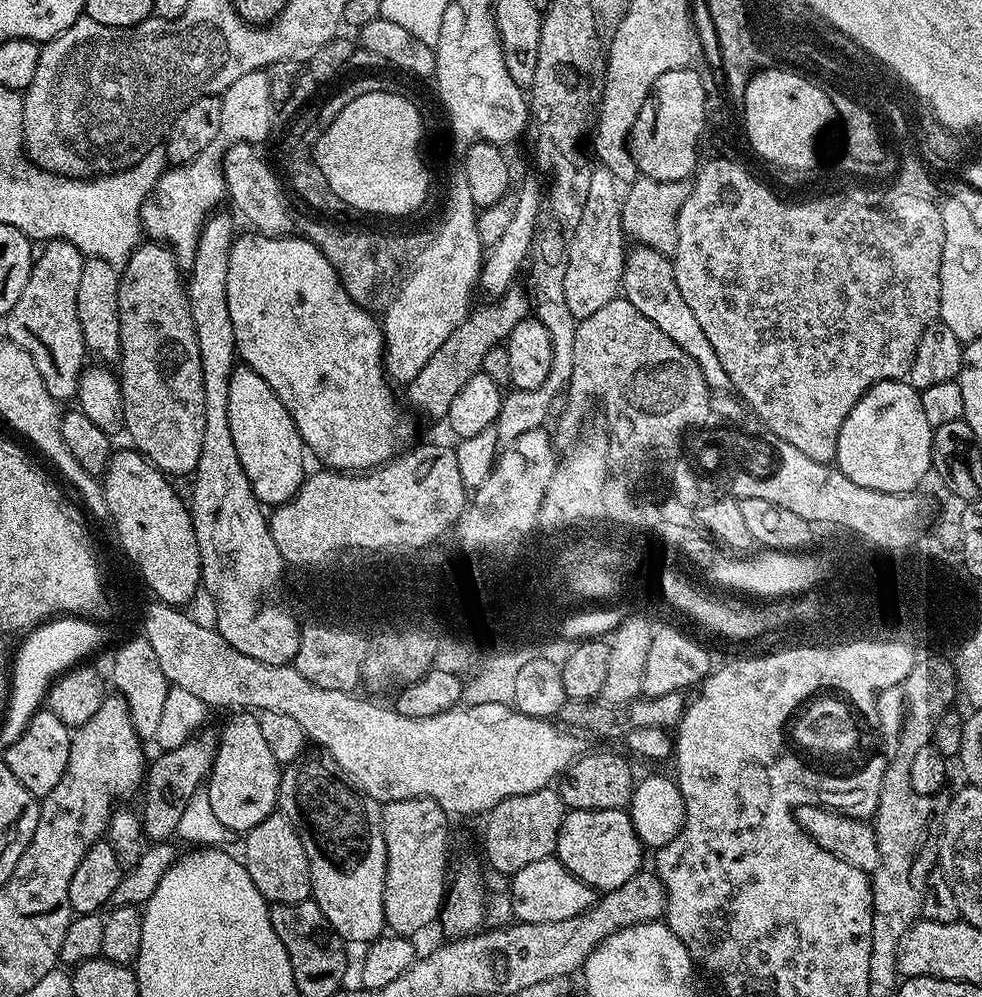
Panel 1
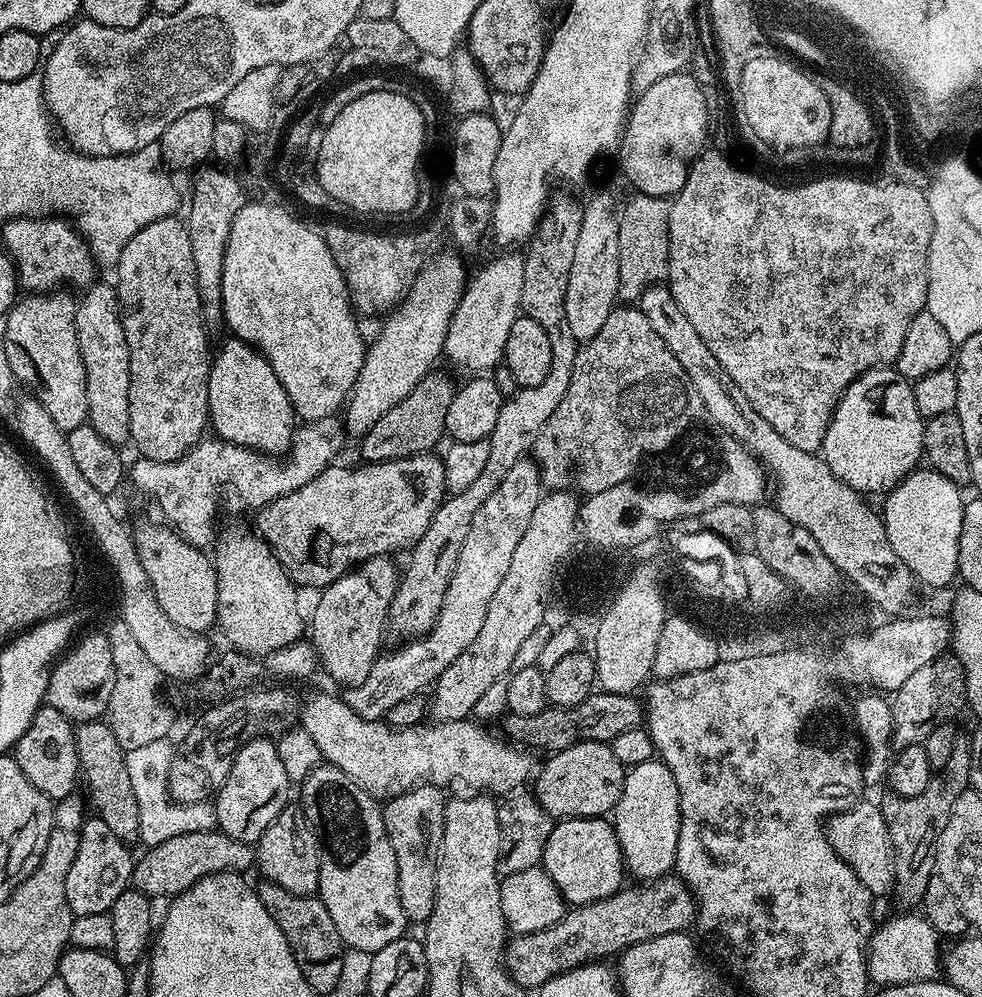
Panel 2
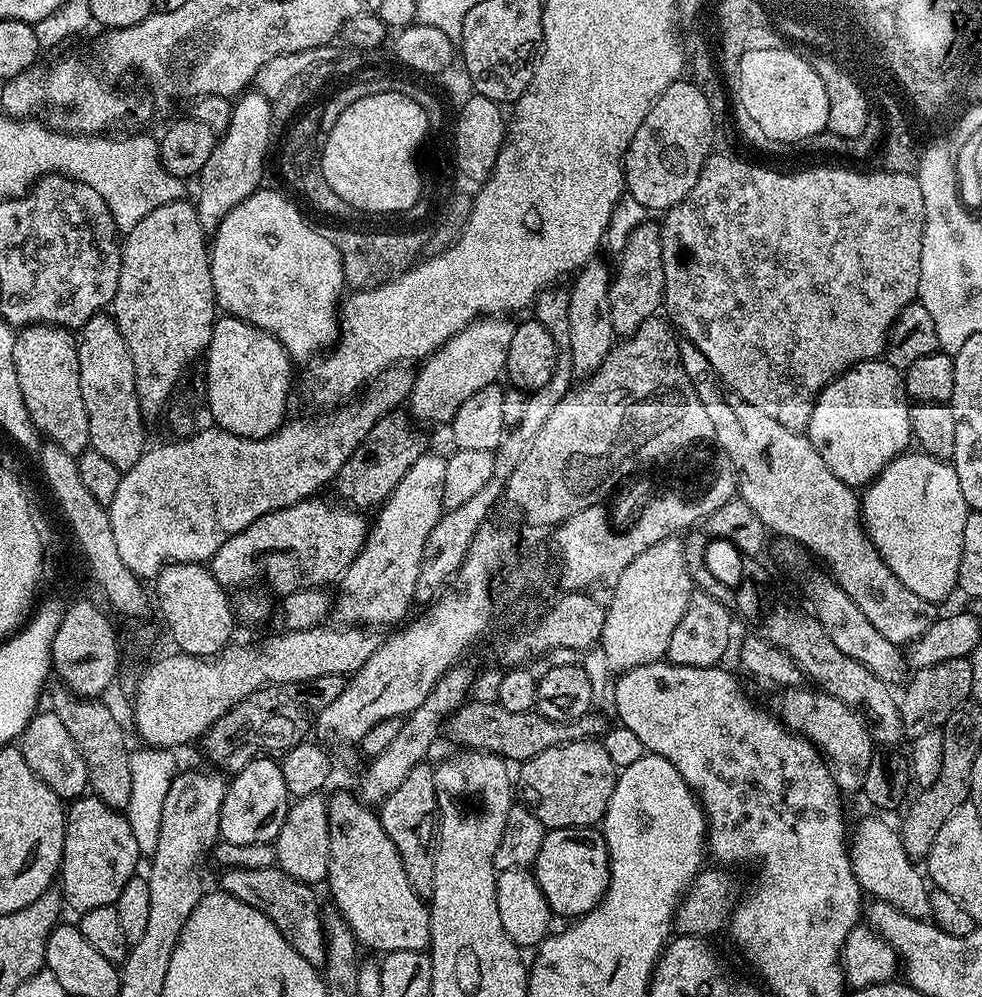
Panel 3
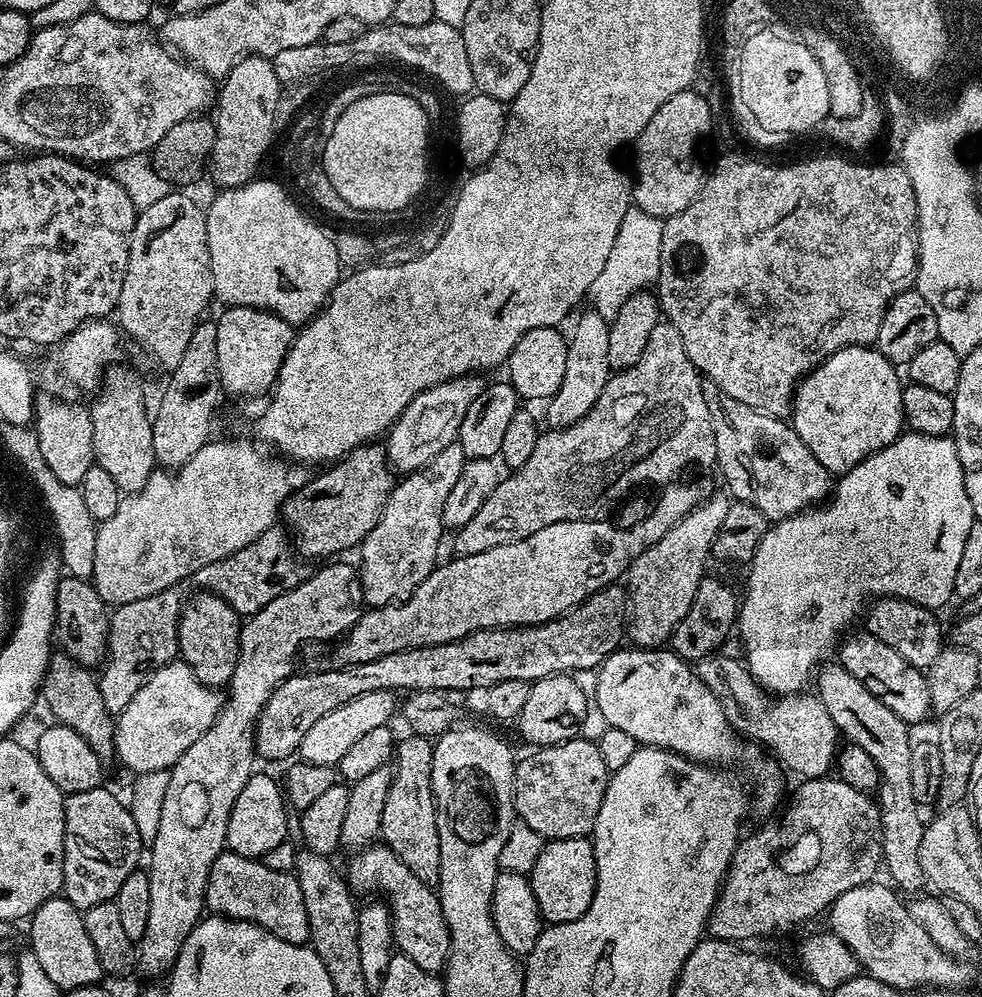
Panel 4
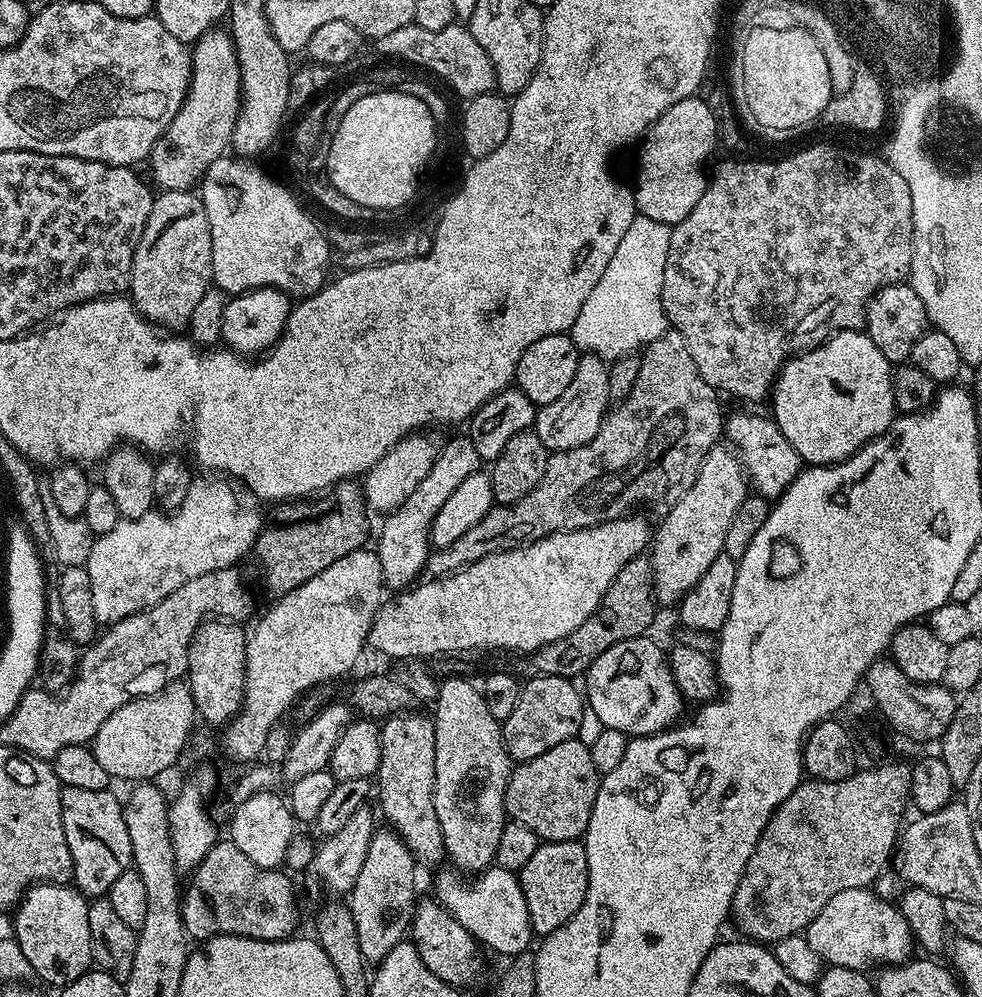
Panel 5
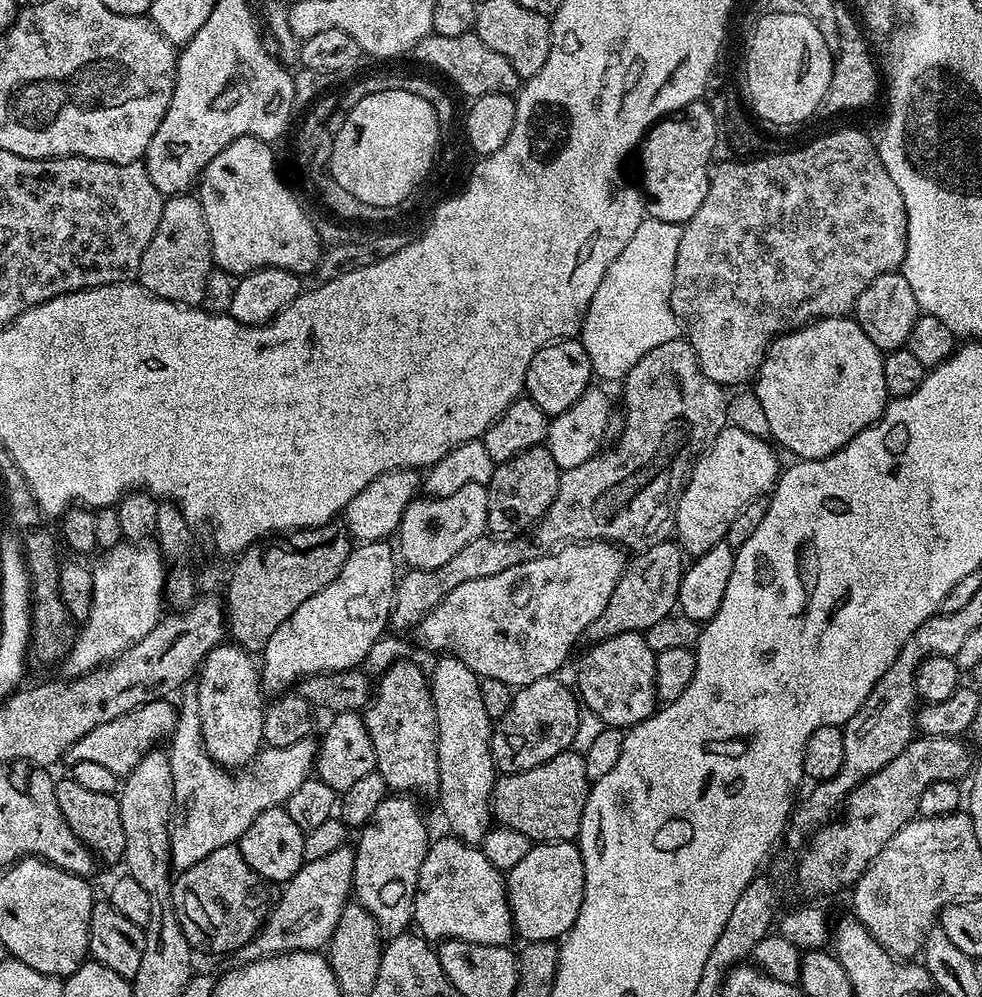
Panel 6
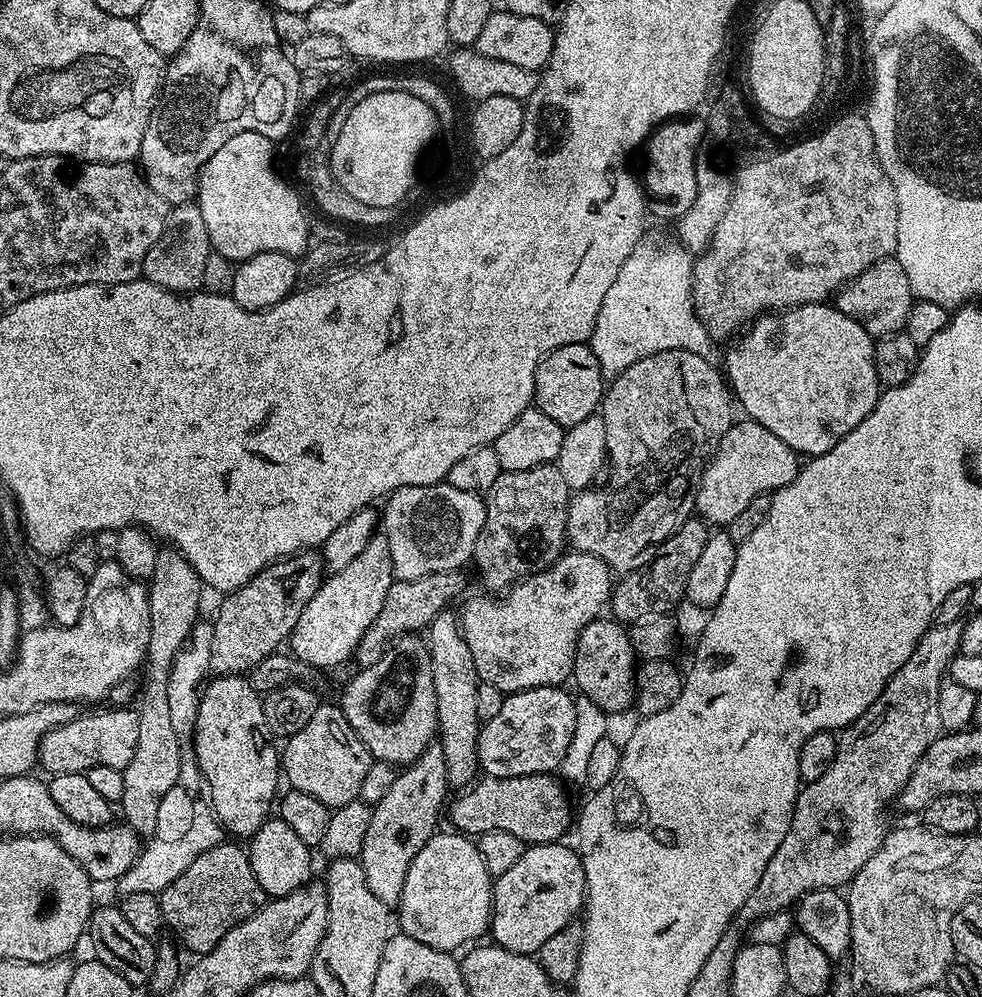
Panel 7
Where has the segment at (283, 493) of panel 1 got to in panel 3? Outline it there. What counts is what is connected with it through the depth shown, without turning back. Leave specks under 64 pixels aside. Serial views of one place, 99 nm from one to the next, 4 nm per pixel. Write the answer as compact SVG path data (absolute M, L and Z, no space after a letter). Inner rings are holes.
M221 315L212 325L203 364L204 380L208 383L208 408L216 419L213 420L215 427L257 440L272 436L285 424L294 361L278 338L250 322Z

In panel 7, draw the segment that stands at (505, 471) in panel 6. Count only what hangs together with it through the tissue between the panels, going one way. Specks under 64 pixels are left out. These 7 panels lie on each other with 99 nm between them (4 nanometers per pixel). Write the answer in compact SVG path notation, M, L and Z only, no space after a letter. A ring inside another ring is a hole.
M555 463L534 466L530 470L501 472L494 486L490 486L486 493L486 522L478 534L474 553L474 565L480 571L480 576L488 587L485 589L489 593L503 593L513 584L519 584L521 580L550 567L554 561L560 559L566 548L569 499L570 489L566 486L566 478L562 478Z

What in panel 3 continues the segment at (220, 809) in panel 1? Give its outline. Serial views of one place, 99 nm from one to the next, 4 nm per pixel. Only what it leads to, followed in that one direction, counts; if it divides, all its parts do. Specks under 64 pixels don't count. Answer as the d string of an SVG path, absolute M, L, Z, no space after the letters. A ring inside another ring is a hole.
M257 758L235 773L228 784L220 815L220 840L226 844L275 841L278 830L288 813L290 797L282 779L279 763L272 758Z

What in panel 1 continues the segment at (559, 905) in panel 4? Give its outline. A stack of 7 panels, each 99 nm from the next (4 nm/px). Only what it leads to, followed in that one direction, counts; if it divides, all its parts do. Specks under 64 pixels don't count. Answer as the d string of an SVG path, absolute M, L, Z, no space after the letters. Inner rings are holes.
M625 809L565 811L562 826L558 830L555 857L586 886L603 894L630 882L636 872L641 871L645 845L641 844L634 830L631 815Z

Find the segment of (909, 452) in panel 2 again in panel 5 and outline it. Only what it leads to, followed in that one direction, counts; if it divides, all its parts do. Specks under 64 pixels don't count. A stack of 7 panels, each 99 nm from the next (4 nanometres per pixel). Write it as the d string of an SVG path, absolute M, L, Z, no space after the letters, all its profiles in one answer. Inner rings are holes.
M867 331L835 332L823 344L784 363L770 393L771 419L775 420L782 434L786 434L786 442L798 450L805 465L841 464L863 444L869 444L882 435L896 419L898 413L894 406L893 371L893 365L889 364L882 350L874 346Z

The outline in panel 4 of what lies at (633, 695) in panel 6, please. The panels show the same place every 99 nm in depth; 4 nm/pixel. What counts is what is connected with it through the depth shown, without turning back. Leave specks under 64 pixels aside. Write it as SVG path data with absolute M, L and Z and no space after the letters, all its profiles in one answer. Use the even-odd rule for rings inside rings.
M621 646L602 661L595 676L594 702L598 710L602 710L602 718L606 718L609 728L617 728L623 730L625 734L630 734L630 738L634 738L637 745L665 748L668 752L677 752L679 756L685 756L687 760L695 760L697 764L709 766L748 764L749 770L752 771L752 780L756 783L753 788L750 788L751 807L755 811L757 808L760 812L773 811L772 813L781 807L785 799L784 780L780 777L781 765L772 758L763 760L760 757L759 747L741 739L737 729L733 728L732 723L728 721L728 715L724 713L724 708L718 702L718 698L714 698L714 694L706 690L706 686L696 677L695 671L690 667L689 661L680 659L675 652L664 646L658 648Z

